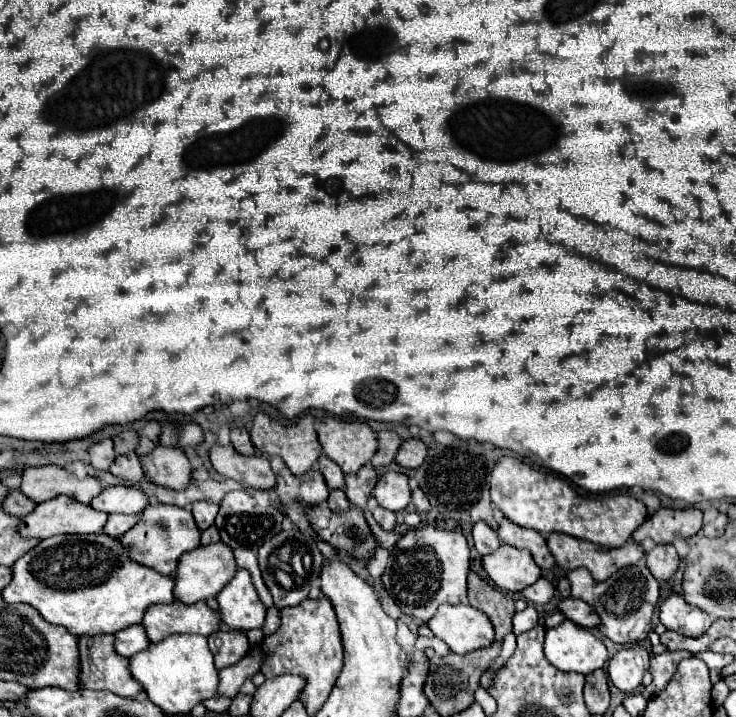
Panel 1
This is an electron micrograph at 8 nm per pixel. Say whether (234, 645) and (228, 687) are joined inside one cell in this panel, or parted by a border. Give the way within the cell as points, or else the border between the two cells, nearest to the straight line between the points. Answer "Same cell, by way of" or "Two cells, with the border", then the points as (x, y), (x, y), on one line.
Two cells, with the border (218, 671), (234, 666), (247, 656), (251, 649)

